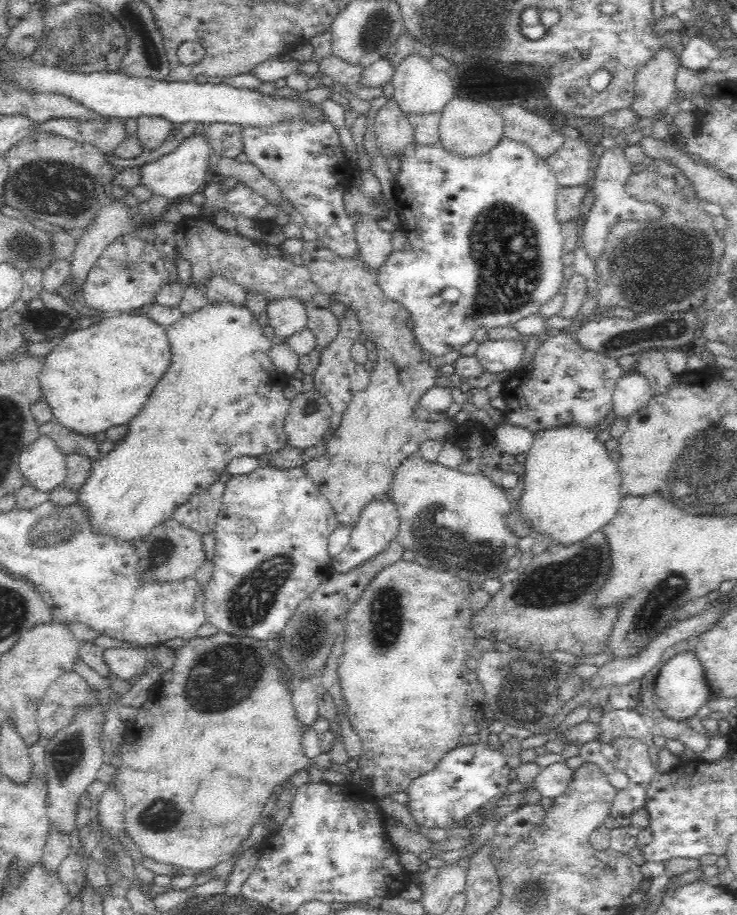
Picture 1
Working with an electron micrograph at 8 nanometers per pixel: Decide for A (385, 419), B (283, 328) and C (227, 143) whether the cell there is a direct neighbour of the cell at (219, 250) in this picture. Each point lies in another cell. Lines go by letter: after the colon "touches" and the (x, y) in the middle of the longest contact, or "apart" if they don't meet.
A: touches (315, 282)
B: touches (297, 300)
C: apart

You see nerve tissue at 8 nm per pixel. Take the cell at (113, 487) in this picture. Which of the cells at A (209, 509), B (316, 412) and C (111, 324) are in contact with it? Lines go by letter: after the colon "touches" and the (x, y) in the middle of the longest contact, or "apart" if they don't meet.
A: touches (192, 496)
B: touches (283, 423)
C: touches (159, 378)

